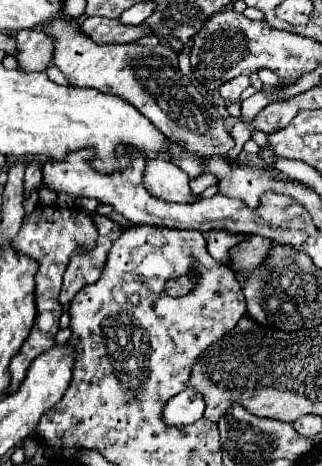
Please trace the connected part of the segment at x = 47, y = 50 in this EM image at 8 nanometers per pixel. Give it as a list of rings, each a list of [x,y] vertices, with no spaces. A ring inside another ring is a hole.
[[[40,26],[40,28],[34,28],[34,30],[20,30],[16,34],[16,44],[18,44],[18,64],[22,70],[46,70],[50,60],[52,60],[52,50],[54,50],[54,38]]]

